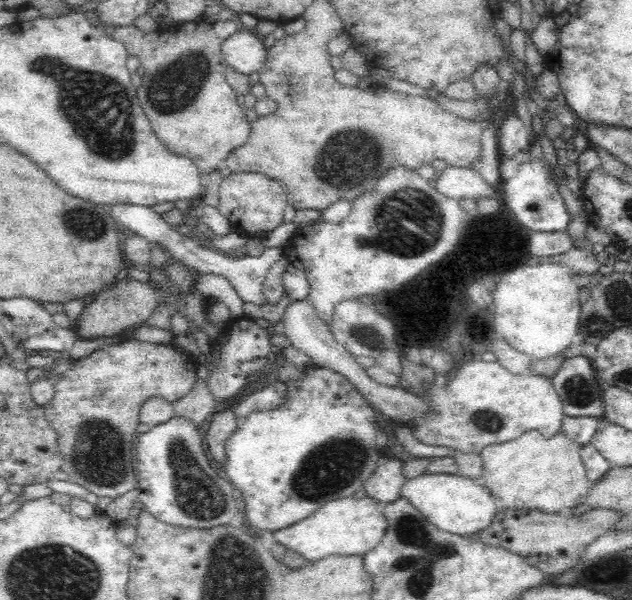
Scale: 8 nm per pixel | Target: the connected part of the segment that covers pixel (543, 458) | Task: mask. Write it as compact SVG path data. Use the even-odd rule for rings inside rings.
M565 415L562 418L561 430L550 439L546 439L539 431L528 430L514 441L486 446L480 453L483 459L483 469L479 482L490 490L492 497L499 502L499 506L505 509L526 508L558 514L582 505L590 493L592 484L586 475L579 451L582 445L590 443L601 424L602 420L597 417Z

